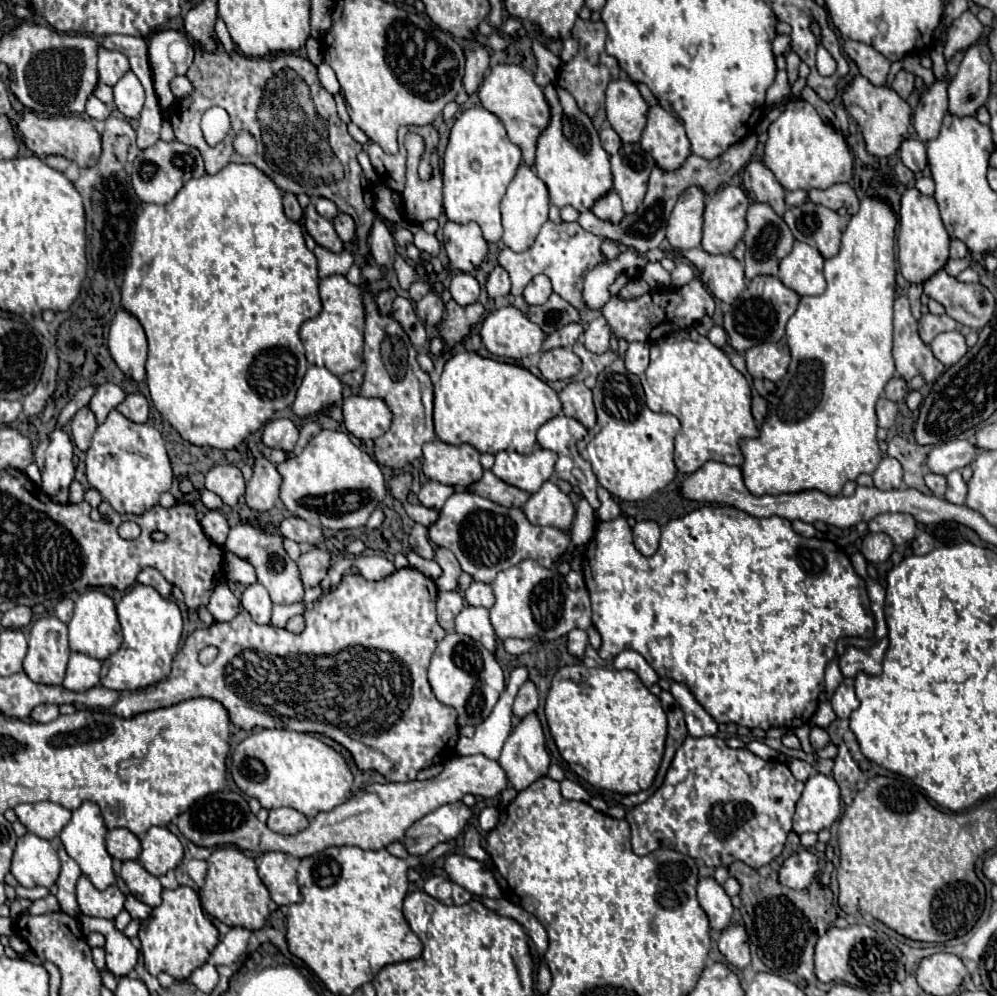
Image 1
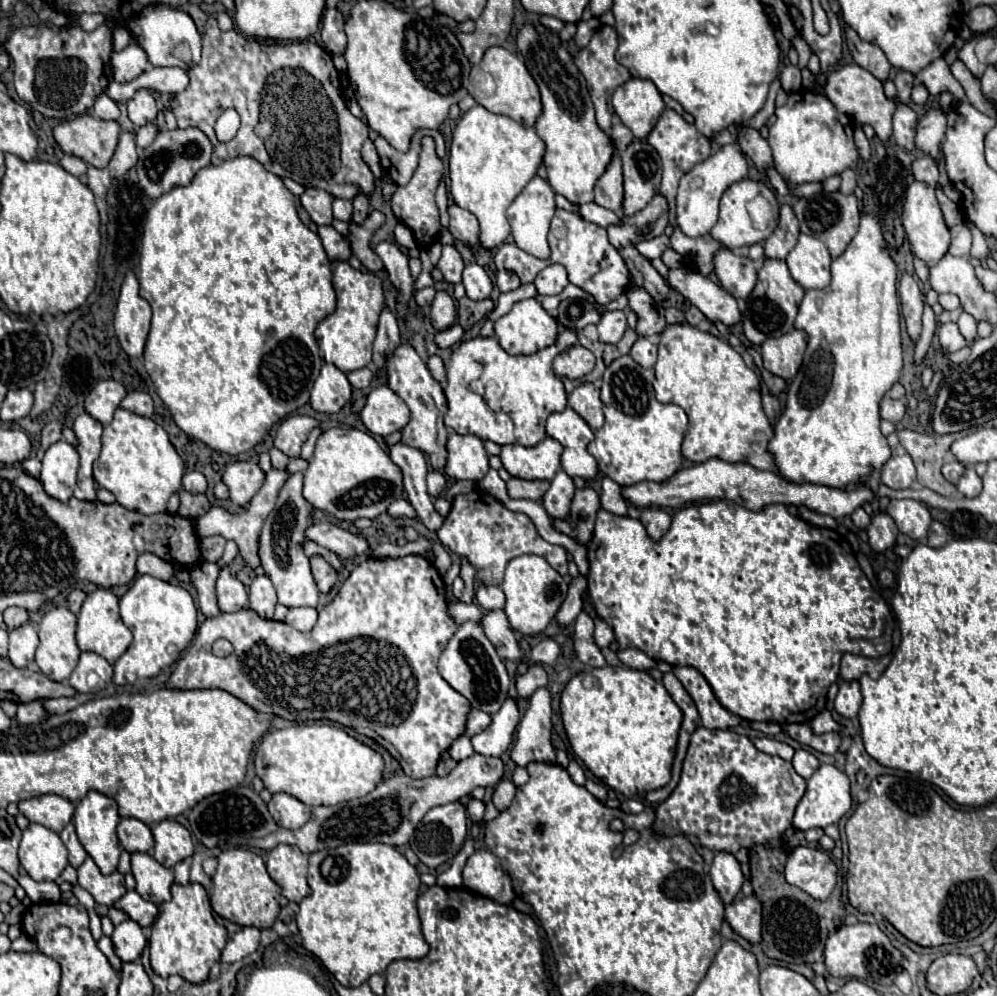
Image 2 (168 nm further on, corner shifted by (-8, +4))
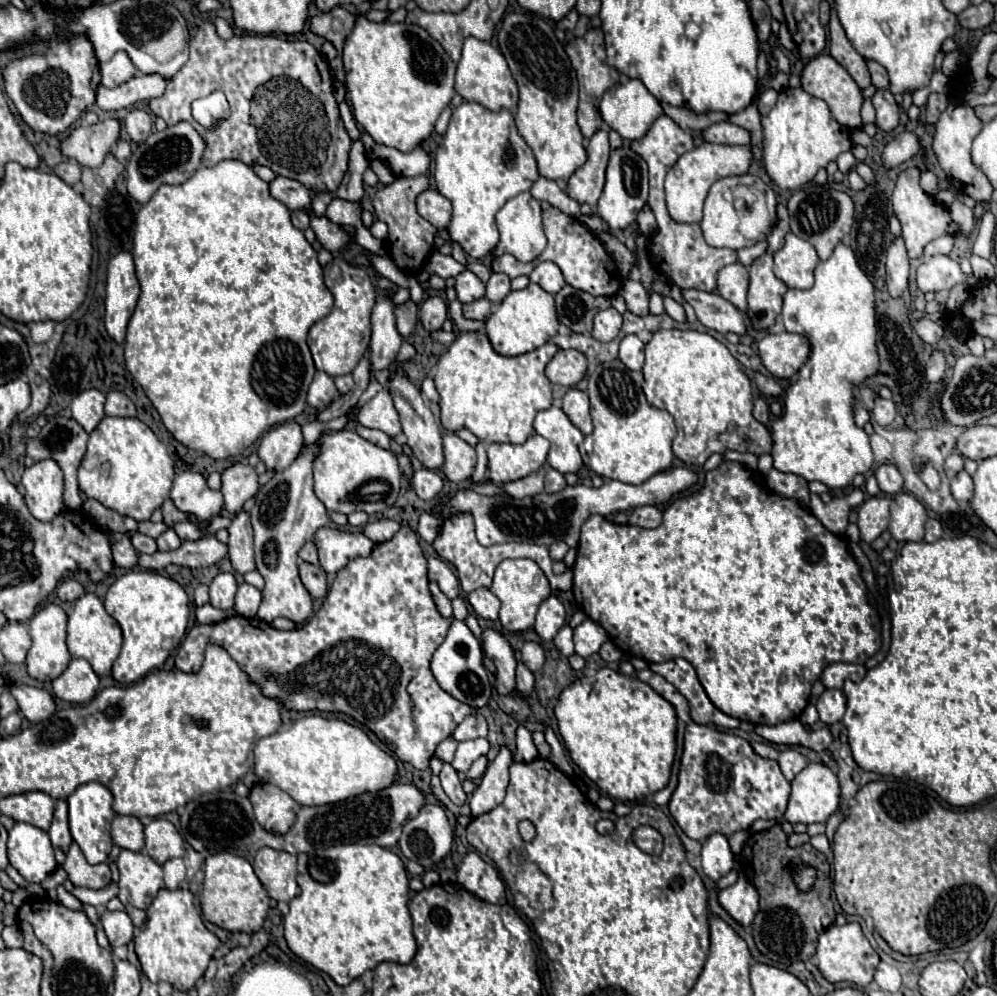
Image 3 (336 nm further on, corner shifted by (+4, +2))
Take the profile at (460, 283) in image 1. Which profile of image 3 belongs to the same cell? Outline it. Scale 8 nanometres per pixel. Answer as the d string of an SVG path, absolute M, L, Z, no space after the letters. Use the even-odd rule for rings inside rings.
M462 271L458 277L456 277L456 285L454 285L456 293L458 293L458 299L462 303L472 303L476 299L482 299L484 297L484 283L472 273L472 271Z

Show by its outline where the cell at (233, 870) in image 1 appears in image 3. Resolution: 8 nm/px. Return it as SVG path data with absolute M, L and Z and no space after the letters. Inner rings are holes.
M220 851L220 853L210 855L204 863L204 887L200 895L200 907L202 907L204 917L210 923L226 931L256 933L260 931L268 915L270 895L266 893L252 865L244 857L228 853L228 851Z

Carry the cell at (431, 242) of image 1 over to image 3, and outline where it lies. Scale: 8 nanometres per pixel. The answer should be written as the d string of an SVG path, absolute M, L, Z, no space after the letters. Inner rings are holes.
M434 251L434 253L428 257L424 269L426 269L430 275L438 275L438 277L442 277L442 279L448 279L448 277L456 277L458 273L462 273L462 271L464 271L464 265L460 265L458 261L454 261L452 255L442 255L442 253Z

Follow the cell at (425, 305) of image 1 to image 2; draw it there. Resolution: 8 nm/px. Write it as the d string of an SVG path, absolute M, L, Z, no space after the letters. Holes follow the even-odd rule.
M446 291L436 293L430 309L432 309L430 319L436 331L444 331L456 323L456 303Z

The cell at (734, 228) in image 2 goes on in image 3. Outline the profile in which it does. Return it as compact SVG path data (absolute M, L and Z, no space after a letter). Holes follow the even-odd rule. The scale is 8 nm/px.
M728 177L722 181L716 181L710 187L710 193L704 203L704 219L700 223L704 239L712 247L728 247L728 249L742 249L750 247L754 241L748 241L740 235L738 223L740 217L732 203L724 199L724 191L736 185L754 183L754 177Z

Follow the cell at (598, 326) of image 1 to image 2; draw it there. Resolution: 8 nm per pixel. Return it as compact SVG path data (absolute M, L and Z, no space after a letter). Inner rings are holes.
M608 311L602 315L602 319L598 323L600 341L604 341L604 343L618 343L626 329L628 329L628 325L626 325L624 311Z

